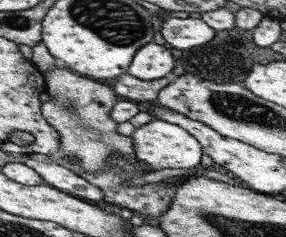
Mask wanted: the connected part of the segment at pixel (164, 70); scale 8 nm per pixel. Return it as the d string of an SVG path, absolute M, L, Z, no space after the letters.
M149 44L149 48L141 48L137 52L137 60L133 60L133 68L129 68L129 74L141 80L157 80L171 73L175 66L175 58L171 52L159 44Z

